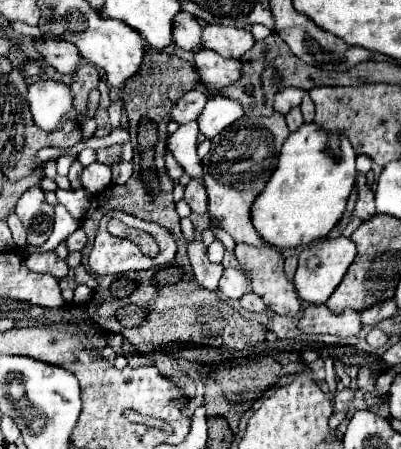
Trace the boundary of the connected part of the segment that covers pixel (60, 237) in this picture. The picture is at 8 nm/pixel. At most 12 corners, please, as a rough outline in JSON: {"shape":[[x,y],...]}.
{"shape":[[62,203],[54,205],[54,231],[42,247],[20,249],[22,253],[56,249],[60,241],[78,229]]}

